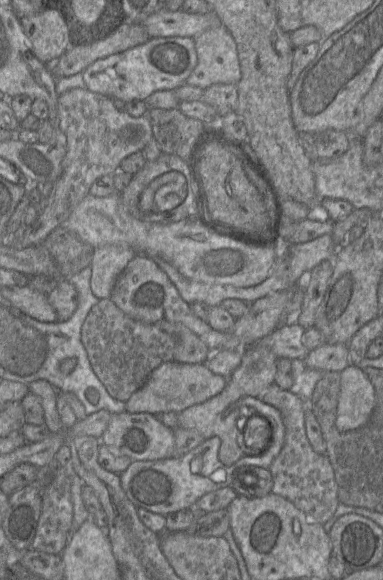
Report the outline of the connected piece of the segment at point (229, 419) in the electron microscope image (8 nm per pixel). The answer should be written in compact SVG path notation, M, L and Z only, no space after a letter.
M251 346L242 351L241 363L228 378L227 384L222 392L178 414L179 427L194 430L205 439L212 437L219 437L221 439L219 460L225 466L232 466L246 456L246 453L241 450L237 442L239 432L237 421L240 415L240 412L237 410L241 399L246 396L257 398L268 386L274 384L277 371L278 358L270 350L264 347Z

